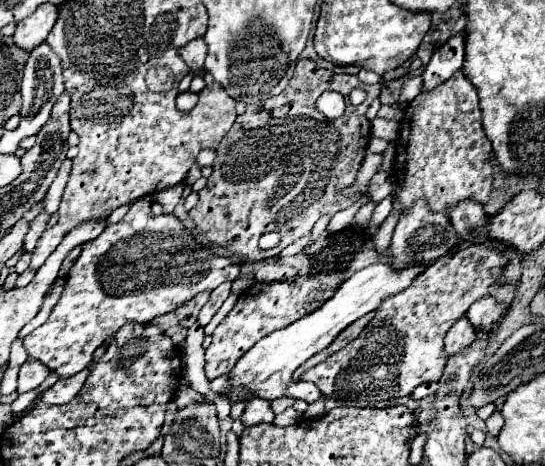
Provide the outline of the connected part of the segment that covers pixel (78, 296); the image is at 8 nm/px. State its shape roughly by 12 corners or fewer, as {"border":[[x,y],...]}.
{"border":[[138,199],[24,337],[60,379],[240,275]]}

